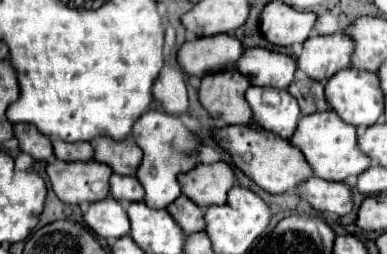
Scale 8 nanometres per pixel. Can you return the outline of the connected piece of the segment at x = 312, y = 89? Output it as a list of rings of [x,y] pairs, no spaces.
[[[305,79],[303,83],[289,85],[287,91],[295,95],[295,99],[297,99],[303,115],[327,109],[327,101],[325,101],[325,95],[323,95],[323,85],[317,83],[317,81]]]

